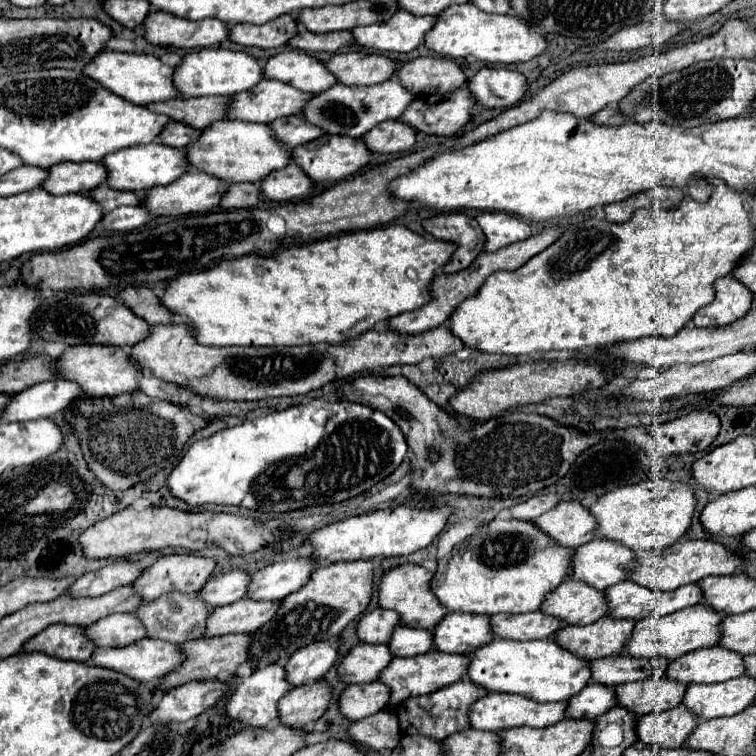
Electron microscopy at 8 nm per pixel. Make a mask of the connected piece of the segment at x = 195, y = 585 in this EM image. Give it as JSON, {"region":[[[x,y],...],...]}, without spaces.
{"region":[[[163,555],[133,581],[133,591],[143,601],[153,601],[171,591],[197,593],[207,577],[211,577],[213,569],[213,559],[195,555]]]}

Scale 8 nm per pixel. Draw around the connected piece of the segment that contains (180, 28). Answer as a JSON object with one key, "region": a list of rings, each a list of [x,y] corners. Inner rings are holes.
{"region":[[[151,11],[143,21],[143,37],[151,45],[159,47],[211,47],[227,39],[227,25],[217,19],[201,19],[201,23],[189,23],[187,19],[173,19],[163,11]]]}

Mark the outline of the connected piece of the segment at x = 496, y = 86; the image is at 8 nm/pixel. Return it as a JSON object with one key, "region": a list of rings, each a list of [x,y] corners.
{"region":[[[481,67],[467,79],[467,89],[477,105],[507,109],[525,97],[527,81],[521,73],[503,67]]]}

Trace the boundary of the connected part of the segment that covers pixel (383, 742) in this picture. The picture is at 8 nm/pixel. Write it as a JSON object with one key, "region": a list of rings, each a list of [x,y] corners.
{"region":[[[379,711],[365,719],[353,721],[347,733],[355,745],[371,749],[371,751],[395,749],[399,743],[397,717],[389,711]]]}

